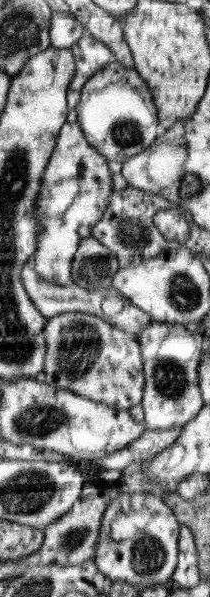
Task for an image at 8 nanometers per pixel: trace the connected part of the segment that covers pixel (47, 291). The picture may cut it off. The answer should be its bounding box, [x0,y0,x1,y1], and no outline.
[22,262,111,323]

